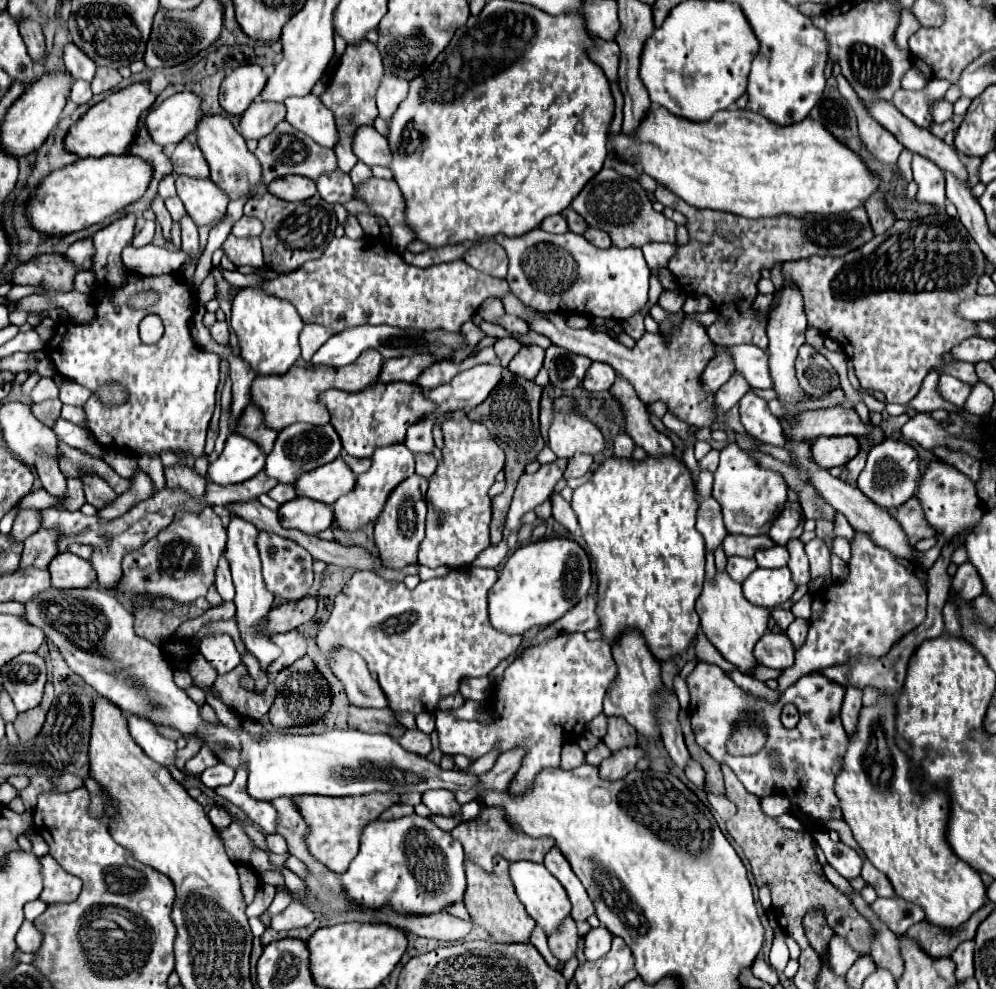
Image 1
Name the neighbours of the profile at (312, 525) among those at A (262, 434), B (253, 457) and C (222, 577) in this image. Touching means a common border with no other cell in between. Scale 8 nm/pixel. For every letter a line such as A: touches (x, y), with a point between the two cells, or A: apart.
A: apart
B: apart
C: apart

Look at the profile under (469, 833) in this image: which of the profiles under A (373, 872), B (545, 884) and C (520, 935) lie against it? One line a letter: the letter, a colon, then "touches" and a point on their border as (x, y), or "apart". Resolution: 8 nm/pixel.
A: touches (460, 843)
B: touches (526, 860)
C: touches (492, 863)

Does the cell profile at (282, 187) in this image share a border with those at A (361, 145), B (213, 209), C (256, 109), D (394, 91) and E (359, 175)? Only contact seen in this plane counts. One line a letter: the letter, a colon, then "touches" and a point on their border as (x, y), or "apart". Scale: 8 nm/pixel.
A: apart
B: apart
C: apart
D: apart
E: apart

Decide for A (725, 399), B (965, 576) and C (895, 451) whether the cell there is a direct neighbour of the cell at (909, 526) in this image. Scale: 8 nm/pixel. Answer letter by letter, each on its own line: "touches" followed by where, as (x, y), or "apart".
A: apart
B: apart
C: touches (901, 504)

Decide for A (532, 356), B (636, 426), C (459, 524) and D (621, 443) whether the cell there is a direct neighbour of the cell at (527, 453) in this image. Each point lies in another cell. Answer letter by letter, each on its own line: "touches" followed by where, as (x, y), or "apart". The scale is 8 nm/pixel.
A: touches (519, 376)
B: apart
C: touches (490, 435)
D: apart

